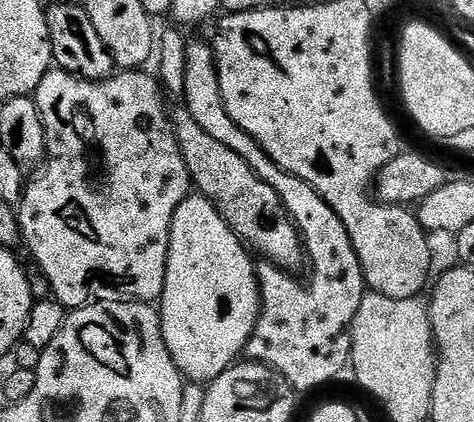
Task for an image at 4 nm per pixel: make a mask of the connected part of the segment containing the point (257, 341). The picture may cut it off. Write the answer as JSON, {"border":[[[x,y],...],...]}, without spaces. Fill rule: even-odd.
{"border":[[[190,39],[187,43],[187,74],[183,81],[185,87],[183,93],[183,107],[190,112],[191,117],[199,122],[199,126],[211,134],[217,142],[221,142],[230,150],[235,150],[243,158],[244,162],[255,172],[255,174],[271,186],[282,200],[283,206],[289,211],[289,217],[293,219],[297,229],[301,231],[301,242],[305,246],[308,267],[313,267],[309,272],[309,281],[304,284],[301,280],[296,280],[292,271],[277,268],[274,264],[261,262],[256,265],[257,285],[261,291],[261,313],[257,319],[257,328],[253,332],[253,337],[249,340],[247,356],[250,361],[258,364],[265,364],[269,368],[274,368],[298,393],[309,392],[312,388],[321,388],[324,384],[329,384],[341,371],[346,371],[351,360],[353,350],[353,338],[350,335],[355,314],[359,314],[359,306],[367,294],[367,285],[363,266],[359,266],[359,254],[355,254],[355,246],[351,246],[351,234],[347,234],[347,226],[331,210],[329,203],[318,194],[315,189],[303,178],[295,178],[287,174],[271,157],[227,114],[227,106],[223,106],[223,94],[219,90],[219,74],[217,73],[217,63],[213,60],[213,49],[208,43],[201,40]]]}

